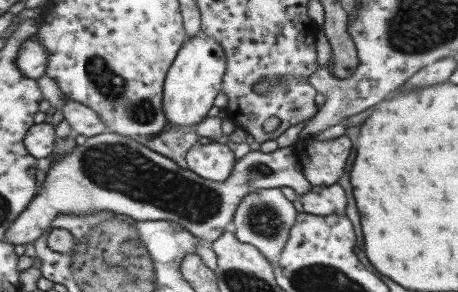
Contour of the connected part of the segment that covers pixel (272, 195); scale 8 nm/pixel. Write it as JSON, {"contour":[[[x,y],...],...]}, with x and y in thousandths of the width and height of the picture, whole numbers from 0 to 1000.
{"contour":[[[570,644],[552,651],[531,675],[517,705],[504,784],[526,832],[555,839],[596,908],[596,894],[609,887],[614,860],[627,839],[631,791],[635,791],[648,736],[644,702],[622,675],[614,644]]]}

